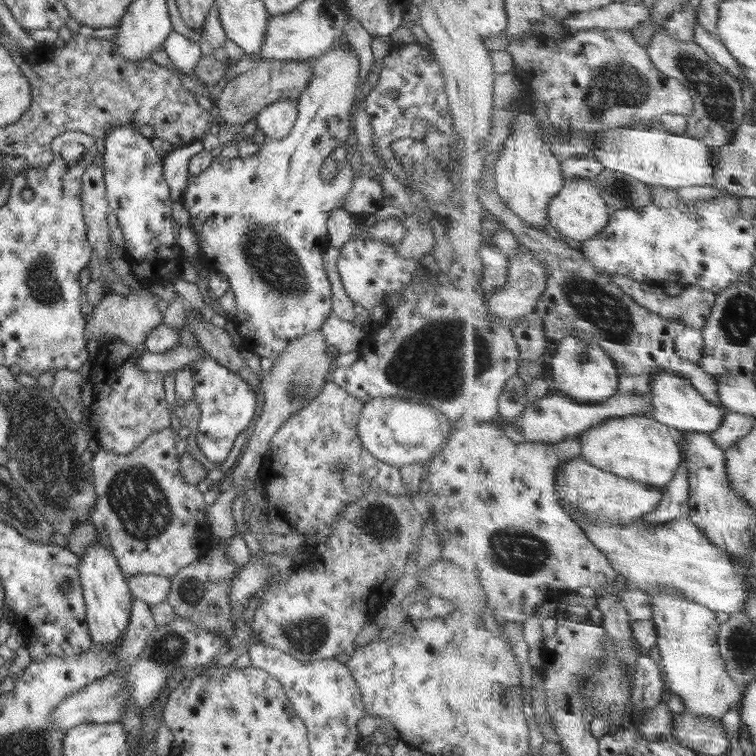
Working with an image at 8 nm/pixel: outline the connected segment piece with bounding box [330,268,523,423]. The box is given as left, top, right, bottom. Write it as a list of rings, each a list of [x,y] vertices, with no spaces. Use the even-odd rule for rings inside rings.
[[[420,268],[419,274],[415,277],[415,280],[400,293],[399,306],[394,308],[394,310],[390,310],[390,317],[386,320],[386,323],[383,323],[378,329],[374,329],[370,333],[365,334],[364,341],[360,342],[360,346],[358,346],[357,361],[355,361],[353,365],[346,367],[339,366],[336,370],[331,371],[330,380],[334,381],[338,386],[341,386],[343,390],[346,390],[348,394],[358,398],[363,403],[380,397],[402,398],[403,400],[420,402],[424,405],[428,404],[428,406],[444,413],[452,422],[495,422],[500,414],[499,403],[501,402],[502,394],[505,394],[507,390],[508,382],[510,382],[512,378],[519,376],[521,370],[523,354],[521,353],[518,340],[515,338],[512,329],[500,327],[495,322],[494,314],[492,314],[490,308],[488,308],[487,298],[484,292],[455,288],[445,275],[440,276],[439,274],[434,276],[439,279],[440,286],[429,287],[427,285],[427,276],[429,277],[430,275],[428,270]]]

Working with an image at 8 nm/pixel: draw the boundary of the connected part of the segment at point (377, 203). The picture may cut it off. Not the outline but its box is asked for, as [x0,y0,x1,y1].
[343,173,383,219]

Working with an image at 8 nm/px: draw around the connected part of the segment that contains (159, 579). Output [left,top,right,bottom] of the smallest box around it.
[126,574,171,606]

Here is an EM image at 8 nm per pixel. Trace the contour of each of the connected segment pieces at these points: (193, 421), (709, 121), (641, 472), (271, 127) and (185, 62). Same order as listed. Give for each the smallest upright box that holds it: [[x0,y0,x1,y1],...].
[[88,338,244,473],[648,30,746,149],[578,416,682,488],[257,99,298,140],[163,30,204,83]]

